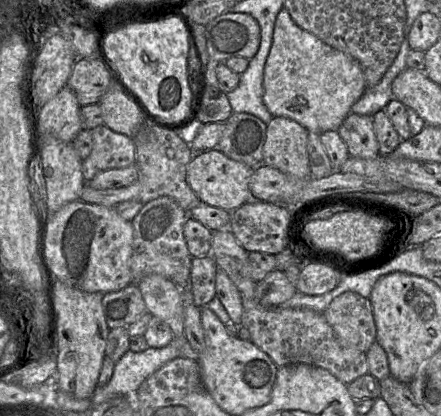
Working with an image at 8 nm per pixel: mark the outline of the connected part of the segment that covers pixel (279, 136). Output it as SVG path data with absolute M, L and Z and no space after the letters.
M273 117L267 125L262 163L299 179L311 176L307 153L308 130L287 117Z

